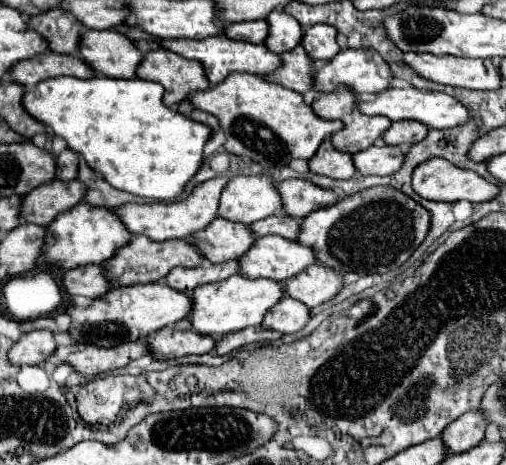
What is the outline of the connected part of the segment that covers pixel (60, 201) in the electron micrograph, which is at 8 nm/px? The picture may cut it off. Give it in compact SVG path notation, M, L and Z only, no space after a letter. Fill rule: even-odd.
M58 182L38 186L22 202L22 220L38 226L48 226L58 214L72 210L84 200L84 186L80 182Z

